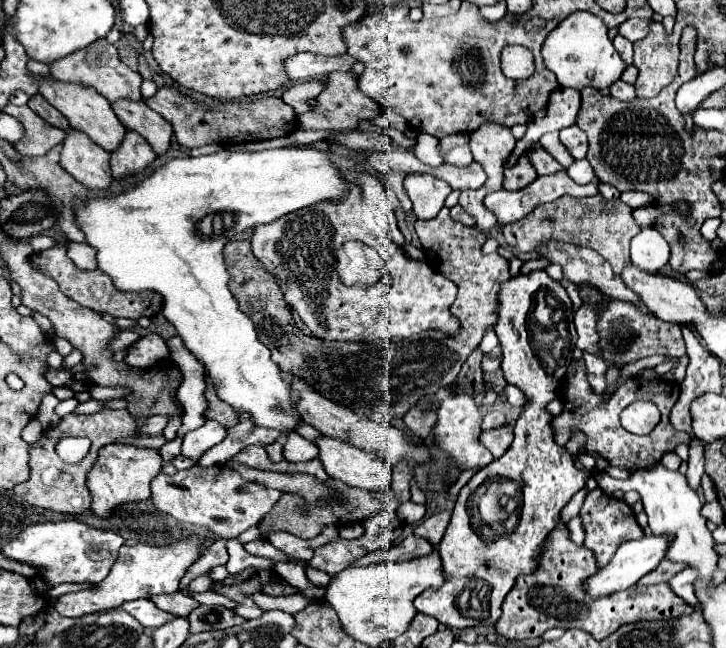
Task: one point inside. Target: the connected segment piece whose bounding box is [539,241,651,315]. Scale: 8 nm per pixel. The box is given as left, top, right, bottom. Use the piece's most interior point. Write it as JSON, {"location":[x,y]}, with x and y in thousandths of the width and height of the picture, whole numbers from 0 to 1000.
{"location":[798,406]}

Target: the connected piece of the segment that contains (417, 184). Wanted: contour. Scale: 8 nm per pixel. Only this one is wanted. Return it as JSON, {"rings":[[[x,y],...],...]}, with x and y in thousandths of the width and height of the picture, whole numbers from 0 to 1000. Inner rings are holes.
{"rings":[[[566,267],[558,273],[561,301],[569,310],[569,329],[577,338],[591,338],[605,329],[613,313],[613,304],[621,298],[621,289],[588,267]]]}

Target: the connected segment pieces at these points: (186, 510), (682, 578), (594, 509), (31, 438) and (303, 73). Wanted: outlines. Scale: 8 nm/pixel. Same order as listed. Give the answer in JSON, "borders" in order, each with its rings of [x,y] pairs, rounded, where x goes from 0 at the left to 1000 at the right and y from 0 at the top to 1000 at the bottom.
{"borders":[[[[266,718],[258,727],[244,727],[241,733],[219,730],[208,742],[211,776],[219,789],[263,810],[274,810],[299,829],[321,832],[337,816],[354,810],[382,776],[387,761],[382,755],[368,755],[351,748],[348,742],[337,742],[329,730],[310,718],[277,721]]],[[[941,878],[941,881],[935,881],[924,897],[921,897],[921,903],[924,903],[924,909],[930,909],[930,915],[935,915],[935,921],[941,921],[949,934],[963,934],[963,924],[960,924],[960,918],[957,918],[957,906],[955,906],[955,900],[960,897],[960,890],[963,890],[963,884],[957,881],[957,878]]],[[[828,755],[811,758],[811,764],[809,764],[809,770],[806,770],[798,795],[803,801],[803,813],[806,813],[806,823],[809,823],[806,841],[820,853],[820,860],[825,866],[825,875],[831,875],[831,872],[836,872],[842,866],[842,860],[847,856],[847,850],[850,850],[850,844],[855,838],[861,838],[866,832],[886,829],[886,816],[880,813],[872,785],[861,773],[839,767]]],[[[47,644],[32,662],[29,673],[30,677],[39,685],[48,684],[59,670],[61,662],[51,647]]],[[[409,82],[404,88],[395,88],[390,94],[390,106],[398,122],[431,122],[445,119],[456,110],[481,110],[492,97],[483,85],[467,85],[467,88],[445,88],[434,82]]]]}

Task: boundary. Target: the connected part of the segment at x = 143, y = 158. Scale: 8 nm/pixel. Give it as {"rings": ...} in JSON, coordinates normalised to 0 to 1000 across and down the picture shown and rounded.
{"rings":[[[175,202],[169,224],[153,236],[153,264],[158,276],[169,276],[178,270],[189,270],[202,261],[213,248],[213,236],[202,224],[202,218],[183,202]]]}

